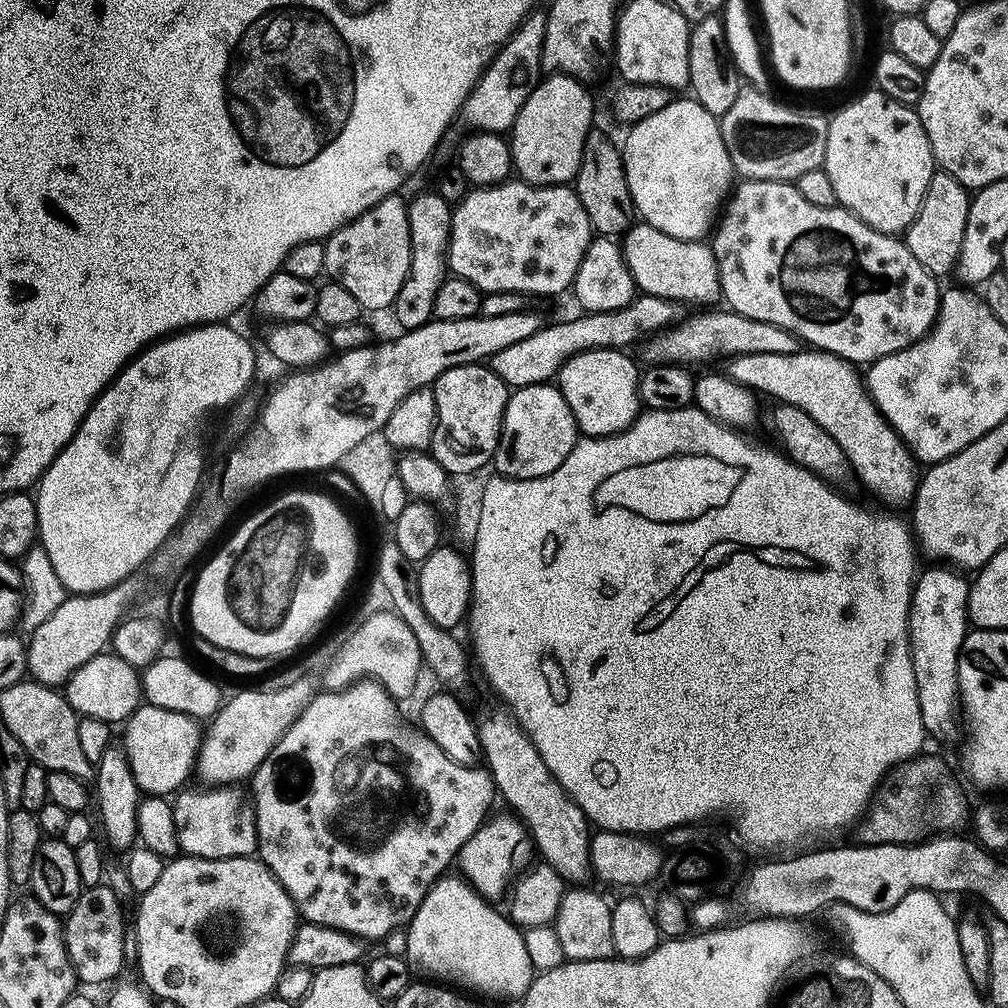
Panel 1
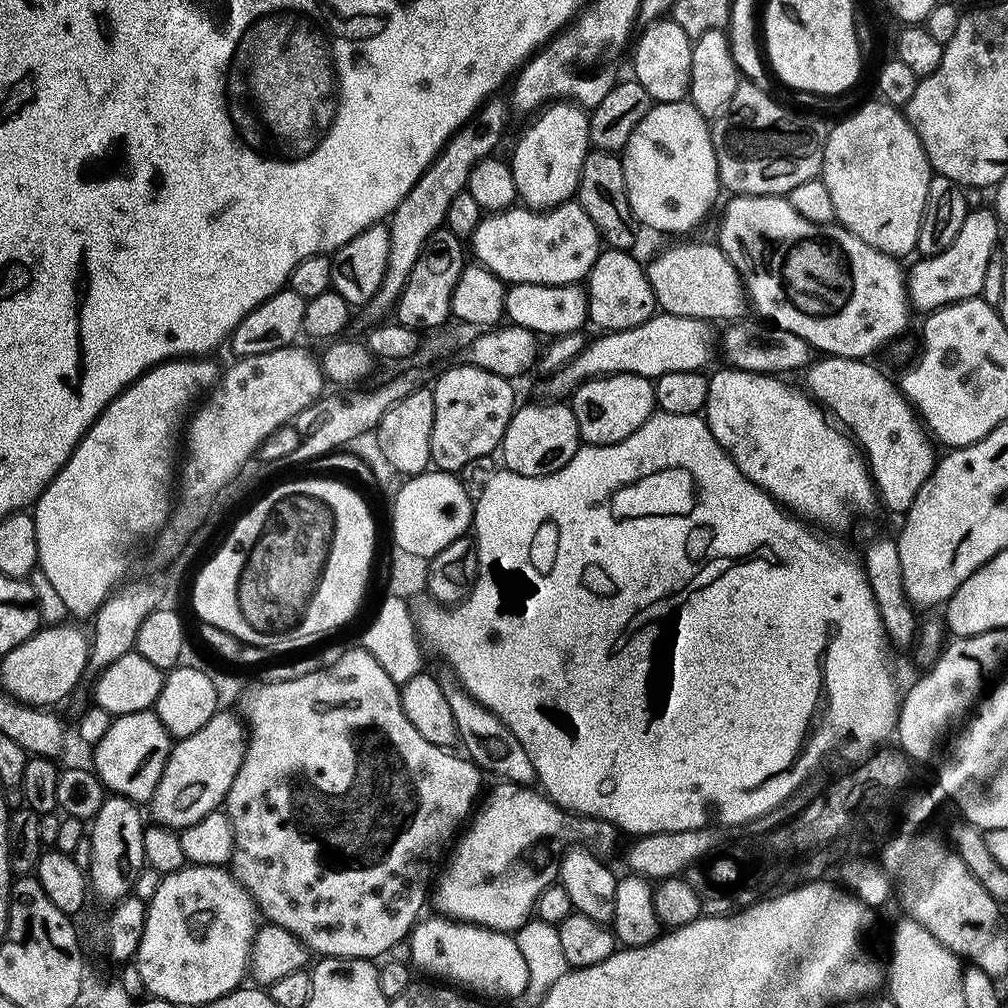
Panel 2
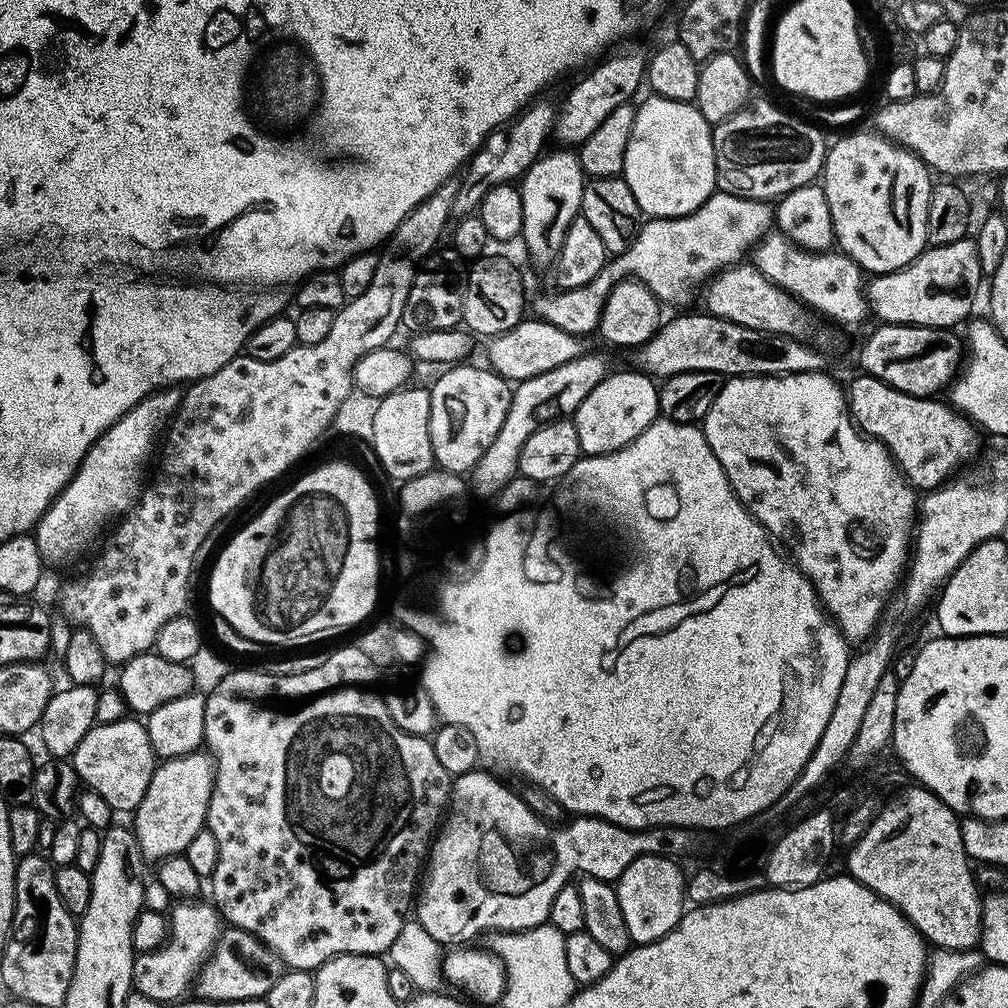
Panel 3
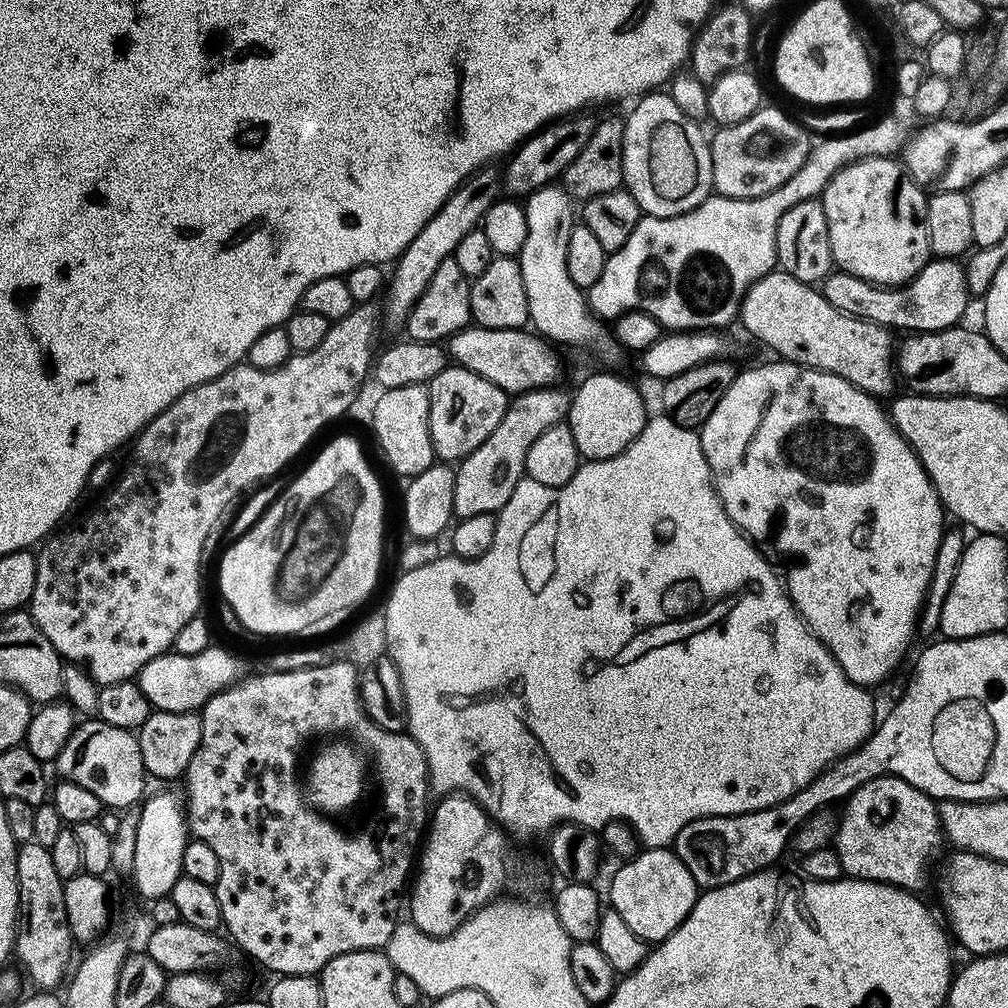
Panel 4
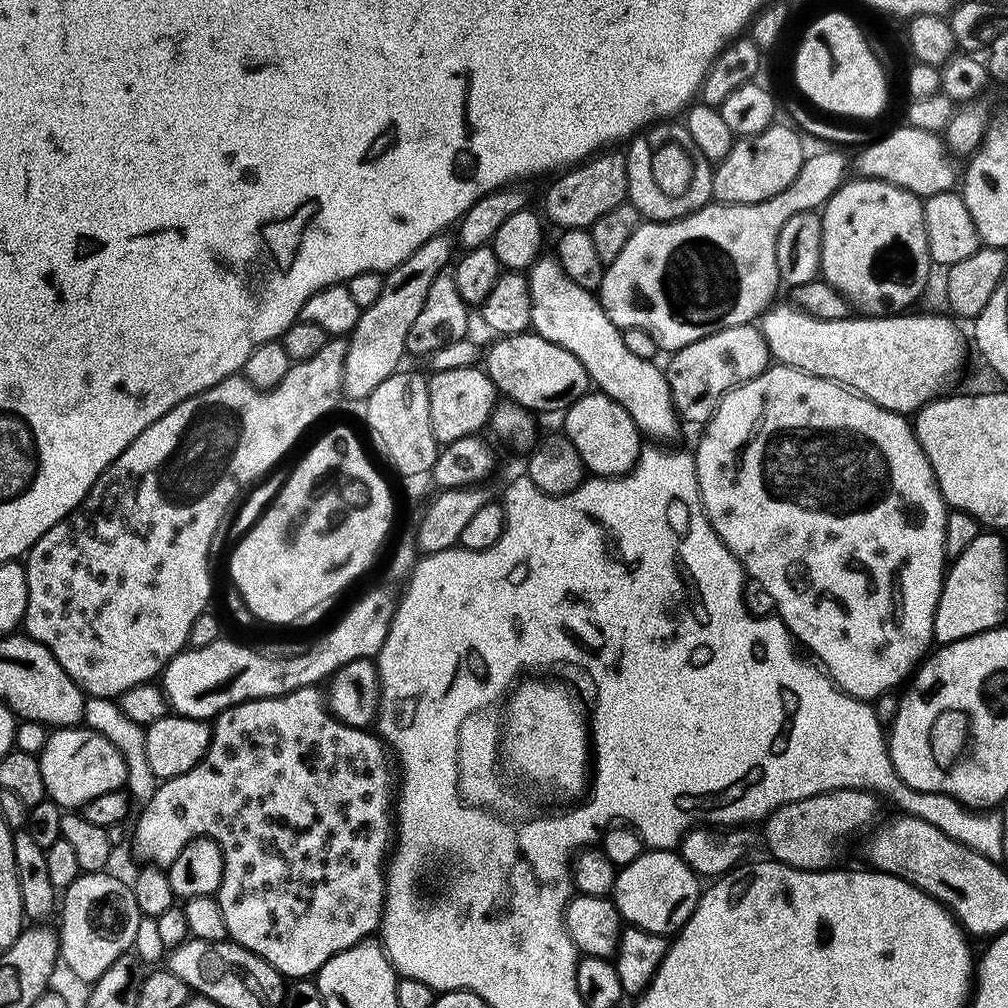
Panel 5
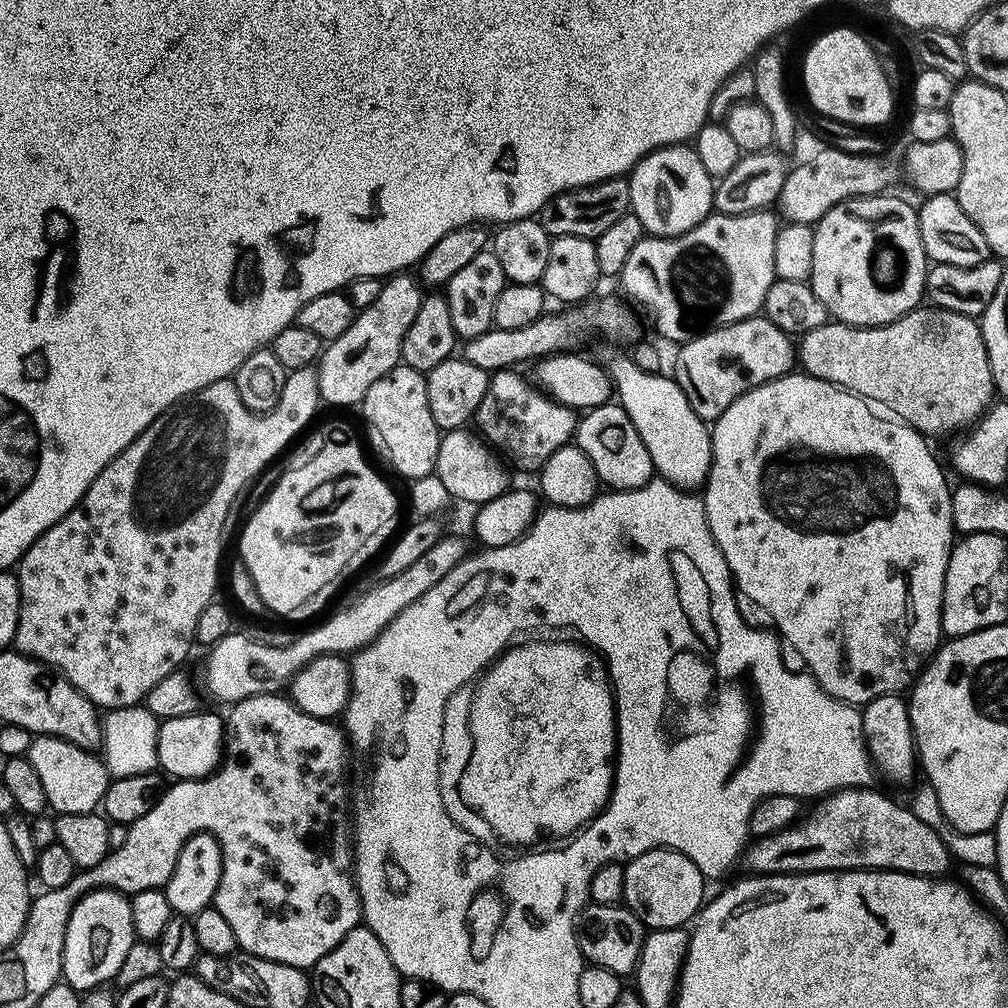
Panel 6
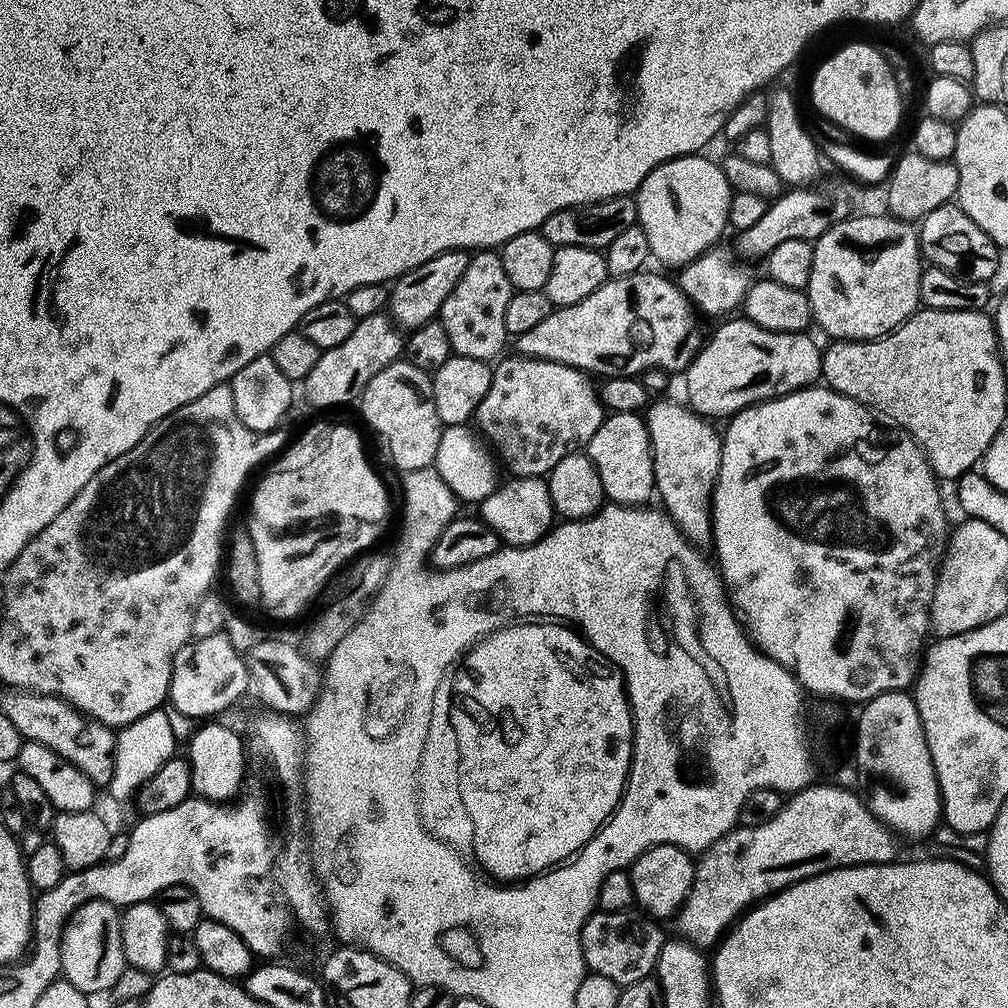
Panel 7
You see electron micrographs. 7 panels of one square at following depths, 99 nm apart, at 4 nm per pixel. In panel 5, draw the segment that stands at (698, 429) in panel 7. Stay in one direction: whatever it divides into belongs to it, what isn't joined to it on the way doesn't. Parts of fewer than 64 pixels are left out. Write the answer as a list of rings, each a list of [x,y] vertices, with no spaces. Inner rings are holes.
[[[554,258],[533,261],[526,277],[532,307],[531,327],[536,335],[574,354],[588,371],[591,383],[614,398],[614,402],[634,418],[645,437],[653,436],[656,442],[672,442],[668,440],[675,438],[682,421],[676,414],[665,369],[661,365],[659,368],[655,359],[638,358],[629,351],[623,341],[623,331],[606,317],[599,299],[589,289],[566,277]]]

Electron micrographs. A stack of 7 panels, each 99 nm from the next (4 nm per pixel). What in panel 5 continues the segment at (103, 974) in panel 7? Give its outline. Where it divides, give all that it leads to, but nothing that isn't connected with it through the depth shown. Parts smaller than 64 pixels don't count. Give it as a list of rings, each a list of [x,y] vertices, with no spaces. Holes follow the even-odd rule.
[[[101,870],[84,872],[79,875],[68,888],[63,889],[62,903],[58,908],[58,917],[60,916],[60,924],[58,923],[59,959],[62,961],[63,967],[65,964],[78,979],[88,980],[87,982],[95,982],[99,976],[106,974],[106,970],[110,970],[110,966],[114,966],[117,958],[125,955],[131,949],[128,947],[135,942],[136,935],[140,932],[140,923],[142,923],[131,883],[123,884],[118,877],[111,876],[109,872]]]

